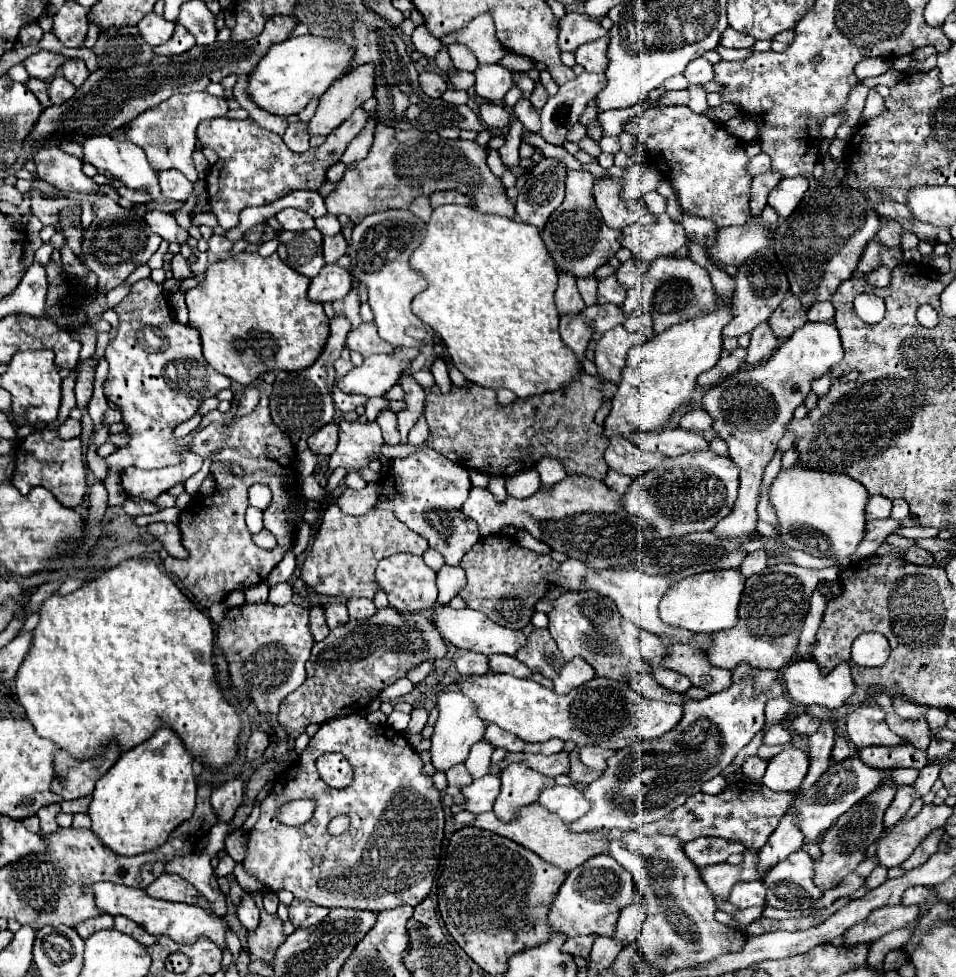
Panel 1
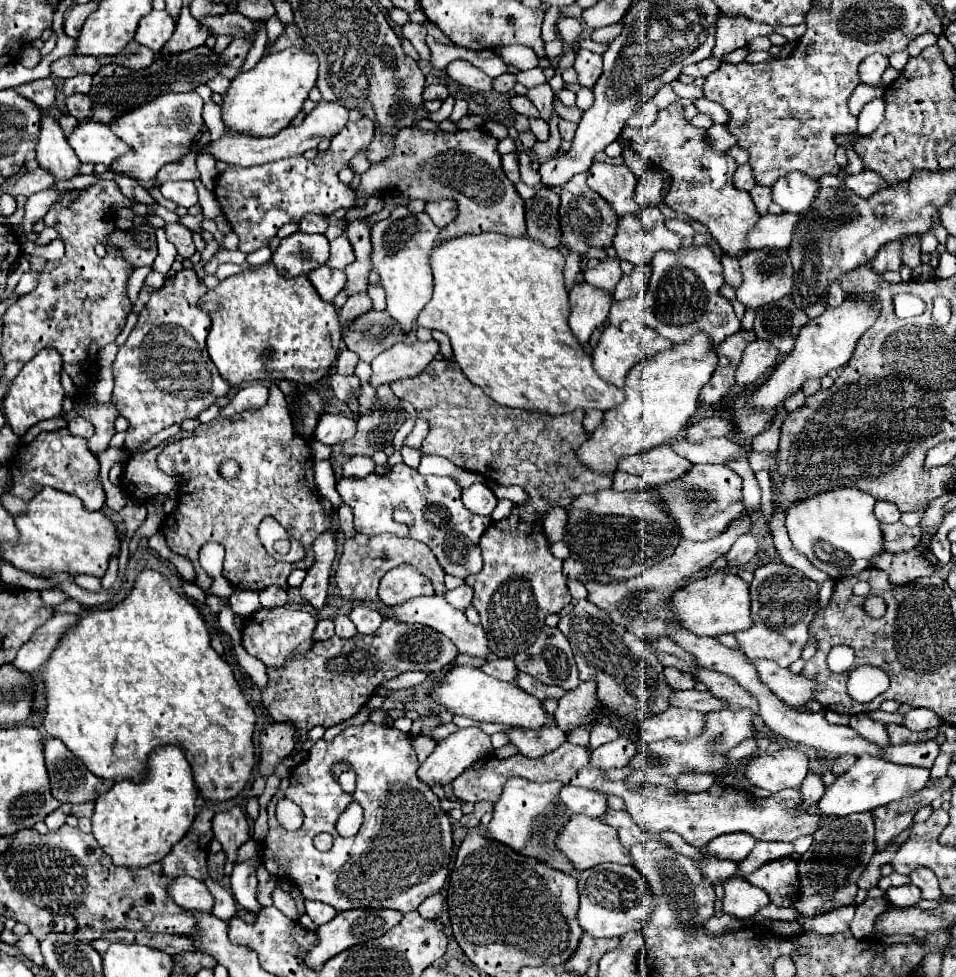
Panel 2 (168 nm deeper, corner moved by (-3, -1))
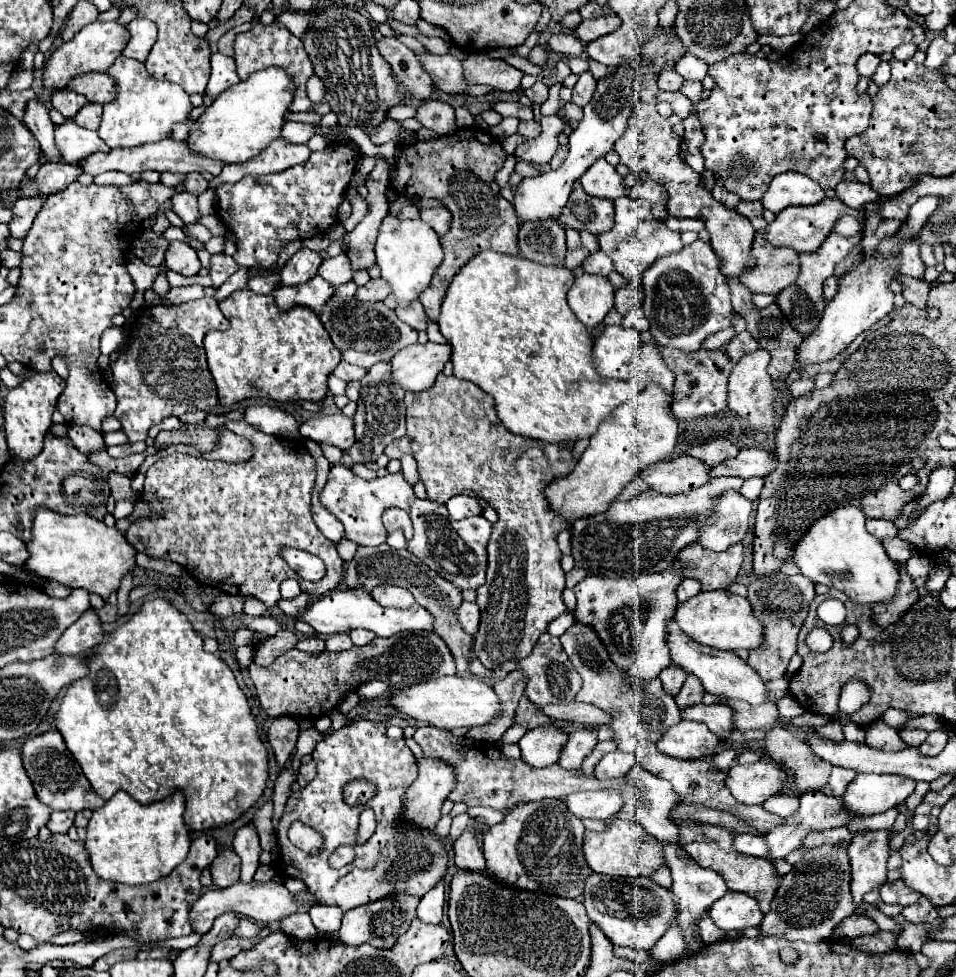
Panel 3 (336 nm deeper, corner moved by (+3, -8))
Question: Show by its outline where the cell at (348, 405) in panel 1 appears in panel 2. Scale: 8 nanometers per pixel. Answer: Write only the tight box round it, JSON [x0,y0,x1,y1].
[330,373,360,401]

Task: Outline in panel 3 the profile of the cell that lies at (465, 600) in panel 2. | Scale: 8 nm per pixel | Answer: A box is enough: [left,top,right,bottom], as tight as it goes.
[456,602,480,636]

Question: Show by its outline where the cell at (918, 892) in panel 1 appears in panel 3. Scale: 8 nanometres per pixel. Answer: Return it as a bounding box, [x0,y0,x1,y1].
[880,880,920,906]

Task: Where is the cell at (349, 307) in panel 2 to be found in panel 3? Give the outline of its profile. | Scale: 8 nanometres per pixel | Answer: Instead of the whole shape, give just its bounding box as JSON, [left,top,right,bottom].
[354,278,390,302]

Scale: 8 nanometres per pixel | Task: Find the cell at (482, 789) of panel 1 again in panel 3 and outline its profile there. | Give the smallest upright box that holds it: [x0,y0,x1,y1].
[454,828,484,870]

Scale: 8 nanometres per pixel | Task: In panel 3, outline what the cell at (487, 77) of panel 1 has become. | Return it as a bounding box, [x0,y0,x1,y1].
[420,54,470,94]

